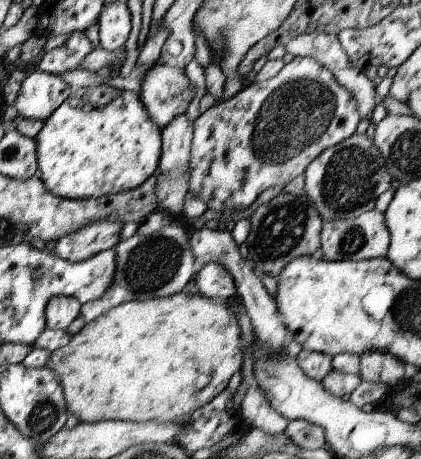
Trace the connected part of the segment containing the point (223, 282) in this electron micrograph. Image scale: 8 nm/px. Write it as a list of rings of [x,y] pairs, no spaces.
[[[208,263],[198,269],[196,275],[196,289],[202,296],[210,299],[237,300],[237,284],[234,283],[233,276],[225,267],[218,263]]]

